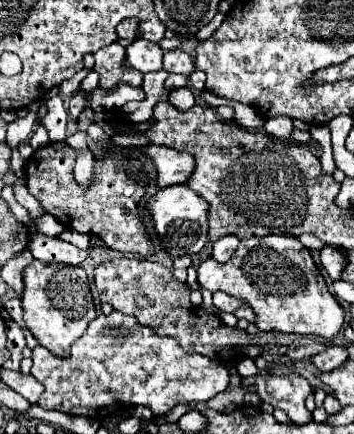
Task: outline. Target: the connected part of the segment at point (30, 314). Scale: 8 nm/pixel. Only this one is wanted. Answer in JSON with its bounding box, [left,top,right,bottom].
[21,261,97,357]

